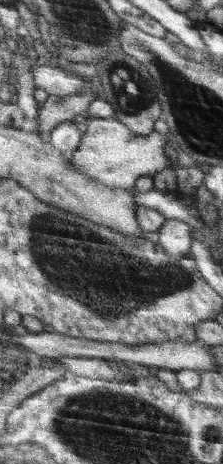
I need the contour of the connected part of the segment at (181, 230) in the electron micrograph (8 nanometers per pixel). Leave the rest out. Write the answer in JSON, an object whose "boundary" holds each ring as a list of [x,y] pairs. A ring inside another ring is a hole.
{"boundary":[[[166,219],[157,232],[160,236],[159,244],[167,256],[179,259],[189,255],[192,228],[186,222]]]}

